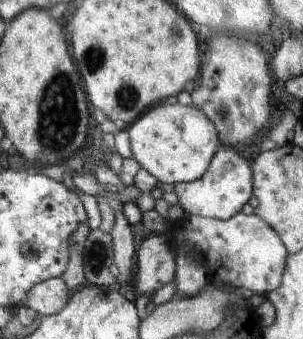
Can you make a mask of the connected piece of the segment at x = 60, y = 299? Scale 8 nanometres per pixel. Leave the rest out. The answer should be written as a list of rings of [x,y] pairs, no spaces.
[[[50,278],[45,282],[34,284],[26,292],[22,305],[31,308],[38,316],[47,316],[60,312],[70,299],[72,292],[61,278]]]

